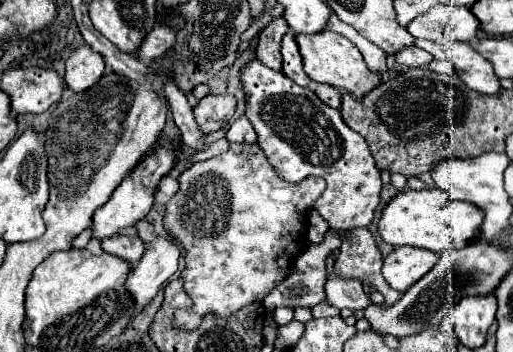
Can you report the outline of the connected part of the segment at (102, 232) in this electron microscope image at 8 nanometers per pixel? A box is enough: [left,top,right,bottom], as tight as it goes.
[91,145,177,241]

